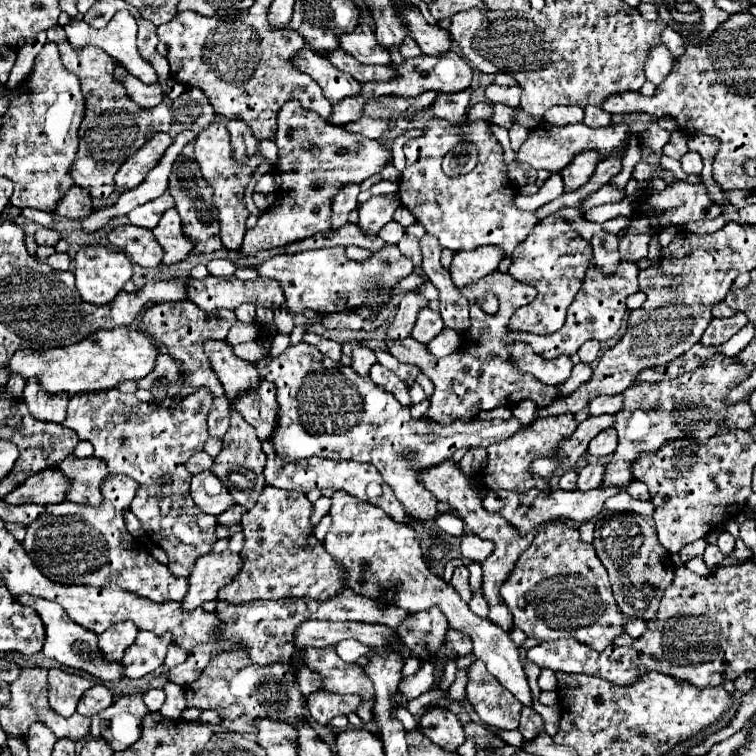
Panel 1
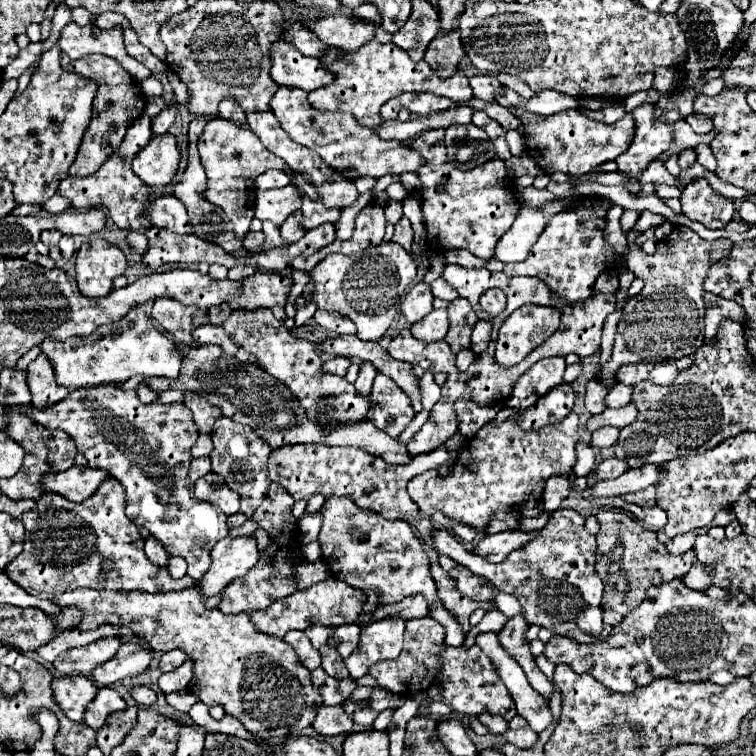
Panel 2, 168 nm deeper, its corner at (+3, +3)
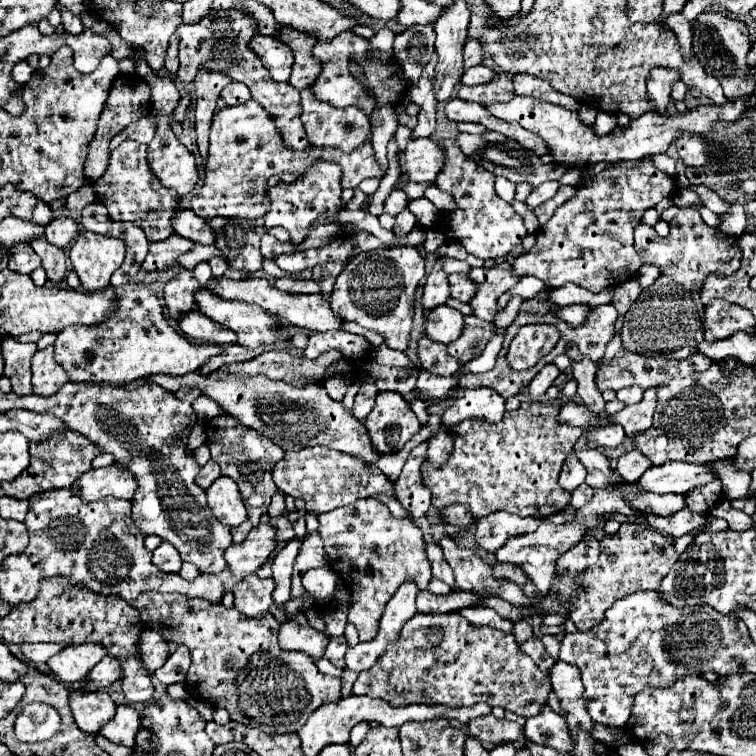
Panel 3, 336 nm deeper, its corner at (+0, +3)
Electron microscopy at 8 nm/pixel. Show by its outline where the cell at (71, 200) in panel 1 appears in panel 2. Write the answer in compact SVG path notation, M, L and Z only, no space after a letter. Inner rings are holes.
M142 116L138 120L134 120L134 124L128 128L128 136L124 138L124 144L120 144L120 148L102 164L102 168L86 178L74 178L68 176L60 182L58 186L58 194L70 200L70 208L74 210L88 210L88 208L106 208L110 218L114 220L114 224L118 228L126 228L126 230L138 230L144 232L150 224L144 216L144 210L148 206L148 186L132 172L130 162L132 156L144 148L152 138L152 120L150 116Z

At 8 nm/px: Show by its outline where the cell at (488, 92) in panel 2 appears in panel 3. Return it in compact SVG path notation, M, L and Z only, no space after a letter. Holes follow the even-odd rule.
M473 66L473 68L467 68L465 74L463 74L463 84L467 86L477 86L477 84L485 84L485 80L491 80L495 76L495 70L489 68L489 66Z

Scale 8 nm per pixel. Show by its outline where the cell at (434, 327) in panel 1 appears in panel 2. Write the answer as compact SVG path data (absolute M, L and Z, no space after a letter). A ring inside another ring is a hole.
M432 310L428 316L412 324L412 336L422 342L436 342L446 336L448 330L448 316L446 310Z

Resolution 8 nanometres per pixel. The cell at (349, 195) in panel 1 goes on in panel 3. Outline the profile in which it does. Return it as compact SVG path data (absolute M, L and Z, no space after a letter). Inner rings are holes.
M211 10L211 16L207 16L203 24L181 24L177 32L181 36L179 72L177 72L179 80L193 80L195 74L199 72L199 64L207 64L207 68L215 68L215 72L223 72L233 80L241 80L251 90L251 96L271 114L271 118L277 120L275 124L279 124L287 148L305 150L309 146L309 142L305 140L303 122L299 118L301 116L299 90L295 90L291 84L275 82L271 78L271 72L263 68L261 60L255 56L255 52L251 52L247 44L247 40L251 40L251 36L255 34L255 22L251 20L251 16L239 10L219 10L219 12Z

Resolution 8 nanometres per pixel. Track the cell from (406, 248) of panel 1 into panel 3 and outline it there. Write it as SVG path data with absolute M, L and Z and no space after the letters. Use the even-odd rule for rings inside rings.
M405 208L403 212L399 212L397 216L395 216L395 224L393 224L393 232L397 234L397 236L407 236L413 228L415 228L415 224L417 224L417 218L409 212L409 208Z

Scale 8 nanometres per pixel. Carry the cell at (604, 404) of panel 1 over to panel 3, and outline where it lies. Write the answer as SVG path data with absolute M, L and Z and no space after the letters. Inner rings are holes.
M629 386L629 388L623 388L623 390L619 390L617 392L617 398L621 400L621 402L625 402L625 404L637 404L641 398L643 398L643 388L639 388L639 386Z

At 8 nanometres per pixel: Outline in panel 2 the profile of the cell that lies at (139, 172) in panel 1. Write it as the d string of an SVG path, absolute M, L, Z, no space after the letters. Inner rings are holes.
M172 134L154 136L148 146L144 146L132 160L132 170L148 186L168 184L178 168L180 152L176 148L176 138Z

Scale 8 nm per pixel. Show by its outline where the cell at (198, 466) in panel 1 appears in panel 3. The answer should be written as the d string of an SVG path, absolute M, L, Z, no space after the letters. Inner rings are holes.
M209 460L209 462L199 470L195 482L197 482L197 486L201 486L203 490L207 490L219 476L221 476L219 464L215 464L215 460Z

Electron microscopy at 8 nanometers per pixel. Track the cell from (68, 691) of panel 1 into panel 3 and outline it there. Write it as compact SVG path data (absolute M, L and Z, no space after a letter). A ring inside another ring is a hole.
M71 690L71 712L79 726L79 730L87 734L99 734L99 730L115 716L117 704L111 700L111 696L101 692L79 692Z

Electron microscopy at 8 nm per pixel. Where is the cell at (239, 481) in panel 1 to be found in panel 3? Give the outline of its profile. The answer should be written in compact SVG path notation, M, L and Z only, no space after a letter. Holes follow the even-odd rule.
M219 416L209 420L205 426L205 436L207 436L205 444L211 450L211 458L221 466L223 476L229 476L237 482L249 512L249 520L253 526L257 526L261 514L267 512L269 502L273 494L277 492L277 486L273 484L273 478L271 478L273 464L277 464L285 452L277 444L261 436L259 432L239 424L239 420L235 420L233 416Z

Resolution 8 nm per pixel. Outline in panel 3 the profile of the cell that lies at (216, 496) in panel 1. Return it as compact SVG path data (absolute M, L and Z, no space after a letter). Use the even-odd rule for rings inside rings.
M221 476L215 484L207 490L207 502L213 516L225 526L239 526L247 520L247 510L237 490L237 484L231 478Z

